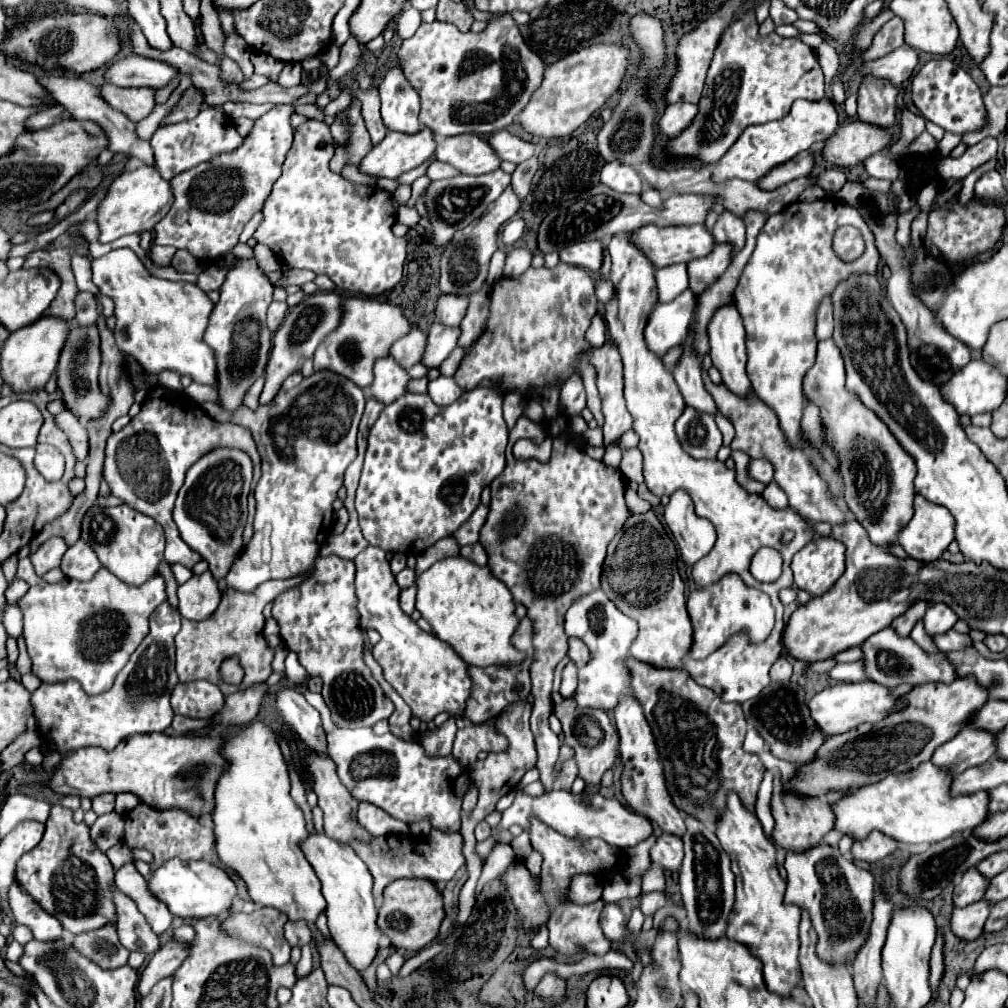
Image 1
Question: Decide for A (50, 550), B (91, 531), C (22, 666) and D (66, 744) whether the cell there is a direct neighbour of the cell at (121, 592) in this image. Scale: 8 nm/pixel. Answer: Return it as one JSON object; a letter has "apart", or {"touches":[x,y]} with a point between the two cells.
{"A":{"touches":[33,568]},"B":{"touches":[127,582]},"C":{"touches":[27,652]},"D":{"touches":[118,671]}}

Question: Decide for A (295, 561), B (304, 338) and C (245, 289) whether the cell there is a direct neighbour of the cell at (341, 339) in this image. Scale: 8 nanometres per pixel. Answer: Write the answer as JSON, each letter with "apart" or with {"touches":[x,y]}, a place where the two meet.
{"A":{"touches":[342,376]},"B":{"touches":[331,330]},"C":"apart"}

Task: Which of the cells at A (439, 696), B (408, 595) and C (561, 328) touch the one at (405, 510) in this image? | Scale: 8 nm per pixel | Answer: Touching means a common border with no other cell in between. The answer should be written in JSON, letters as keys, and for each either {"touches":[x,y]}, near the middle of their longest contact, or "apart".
{"A":{"touches":[378,546]},"B":"apart","C":{"touches":[471,388]}}

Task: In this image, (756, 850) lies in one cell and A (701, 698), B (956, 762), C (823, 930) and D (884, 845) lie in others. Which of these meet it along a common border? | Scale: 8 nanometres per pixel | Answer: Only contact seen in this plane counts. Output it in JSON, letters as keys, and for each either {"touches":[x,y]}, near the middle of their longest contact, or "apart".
{"A":{"touches":[726,803]},"B":"apart","C":{"touches":[790,902]},"D":"apart"}

